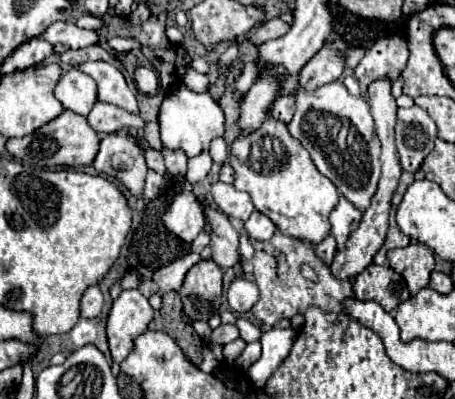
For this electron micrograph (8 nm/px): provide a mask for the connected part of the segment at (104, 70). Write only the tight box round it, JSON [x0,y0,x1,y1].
[78,62,138,112]

